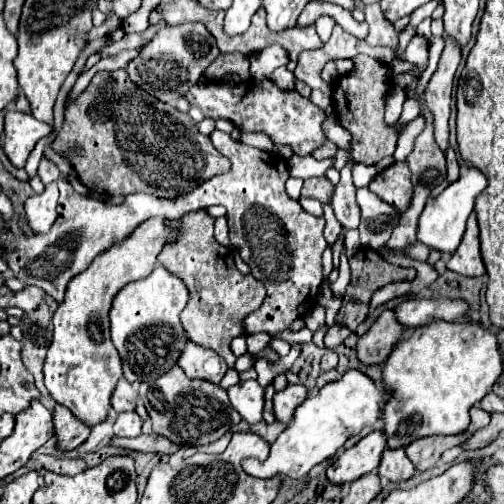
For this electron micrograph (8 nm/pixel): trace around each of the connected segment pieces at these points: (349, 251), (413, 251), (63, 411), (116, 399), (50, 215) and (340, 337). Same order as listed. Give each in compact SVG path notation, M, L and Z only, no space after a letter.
M346 230L346 236L344 236L344 248L346 248L346 256L348 256L348 258L352 258L352 254L356 254L356 250L360 248L358 230Z
M416 242L416 244L412 244L410 248L406 248L404 252L406 252L408 256L412 256L414 260L426 262L426 260L428 260L428 254L430 254L430 248L428 248L426 244L422 244L422 242Z
M56 404L54 408L54 428L56 428L56 438L58 438L58 446L62 450L72 450L78 448L88 436L92 426L88 426L86 422L82 422L80 418L76 418L66 406Z
M120 378L112 392L112 408L116 412L126 412L126 410L134 410L136 402L138 402L138 392L130 386L126 378Z
M56 182L48 184L42 194L32 194L26 200L24 208L28 214L28 222L36 234L48 232L52 228L52 222L56 222L56 216L58 216L56 206L58 206L58 184Z
M335 323L329 327L326 336L324 336L324 342L326 342L326 348L336 348L340 342L344 342L348 338L350 330L344 328L344 326Z

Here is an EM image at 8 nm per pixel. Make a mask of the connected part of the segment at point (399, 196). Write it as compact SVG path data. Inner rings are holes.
M394 162L386 170L382 170L368 186L374 194L384 198L384 202L396 206L398 210L406 210L414 196L412 172L406 162Z

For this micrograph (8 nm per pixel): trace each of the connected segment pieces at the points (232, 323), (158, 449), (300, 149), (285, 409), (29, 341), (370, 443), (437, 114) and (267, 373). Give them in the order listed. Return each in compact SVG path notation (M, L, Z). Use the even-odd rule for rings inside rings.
M208 210L188 212L180 218L164 222L172 240L162 248L158 262L172 274L180 276L192 294L184 314L180 316L184 330L188 330L192 342L212 348L228 366L234 366L236 356L230 350L230 342L232 338L244 334L246 316L264 300L264 284L254 276L244 276L236 270L230 250L220 246L214 238L214 216L210 216Z
M140 434L138 438L112 438L112 446L130 448L136 452L154 452L154 454L174 454L178 446L158 434Z
M244 80L234 86L226 82L208 82L206 86L192 86L186 98L190 100L190 116L194 122L204 118L226 118L232 120L242 132L266 132L276 144L290 144L296 154L306 156L326 142L322 122L326 114L314 106L308 98L300 96L298 90L280 90L272 80Z
M288 384L284 390L274 394L274 416L276 420L288 424L294 416L294 410L306 400L308 390L300 384Z
M42 304L40 310L34 310L32 314L24 316L24 346L22 346L22 360L28 372L36 380L36 388L42 394L44 402L52 402L46 386L44 386L44 358L46 350L52 342L52 322L50 322L50 312L48 306Z
M374 430L364 436L356 446L348 448L342 456L338 456L332 466L326 470L326 476L334 484L354 482L360 476L374 472L380 464L380 456L386 448L386 436L382 430Z
M444 36L446 46L440 56L438 68L432 74L424 98L426 106L434 116L434 136L442 150L448 148L448 118L450 118L450 100L452 100L452 84L454 72L460 62L460 46L452 36Z
M292 344L290 353L278 360L271 360L266 357L259 358L254 367L257 372L257 382L263 387L273 382L279 374L285 373L294 364L301 351L301 345Z

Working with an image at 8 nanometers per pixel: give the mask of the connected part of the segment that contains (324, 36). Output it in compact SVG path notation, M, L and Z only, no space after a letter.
M320 16L316 20L316 30L318 30L318 36L320 36L322 42L326 42L330 38L334 26L336 26L336 20L332 16Z

